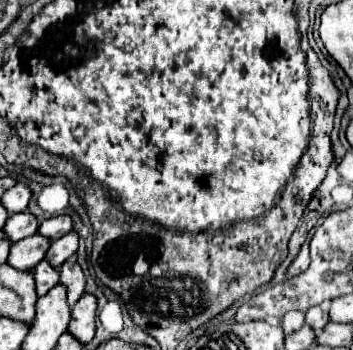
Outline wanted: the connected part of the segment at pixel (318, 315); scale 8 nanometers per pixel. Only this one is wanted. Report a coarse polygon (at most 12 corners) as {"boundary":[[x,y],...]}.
{"boundary":[[322,307],[306,311],[306,325],[316,333],[328,323],[328,313]]}

